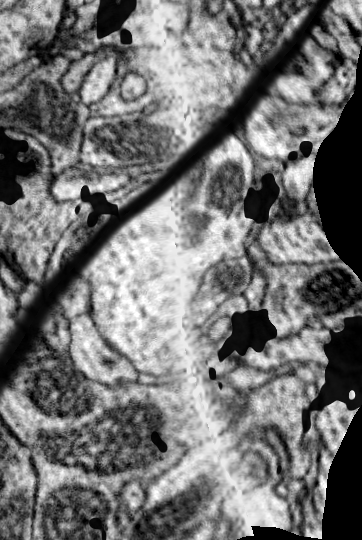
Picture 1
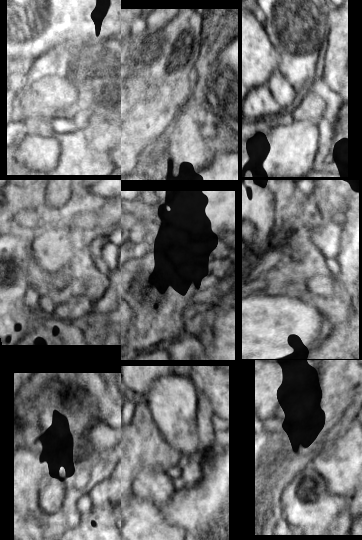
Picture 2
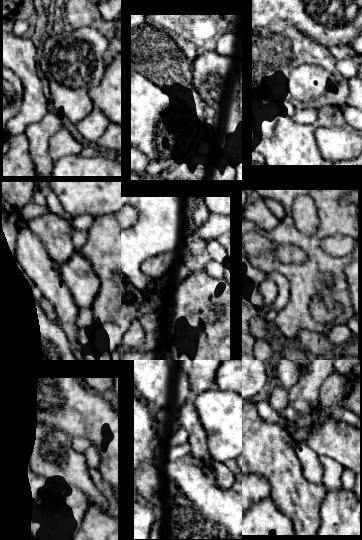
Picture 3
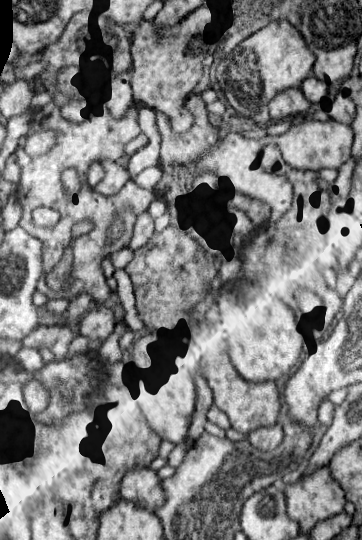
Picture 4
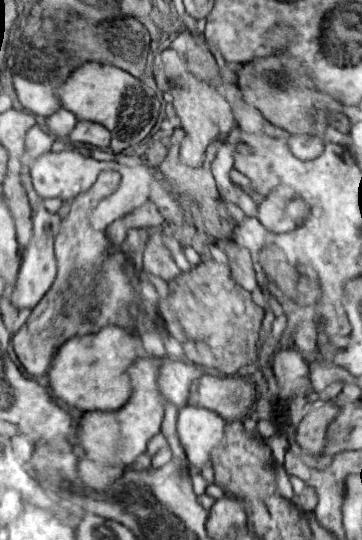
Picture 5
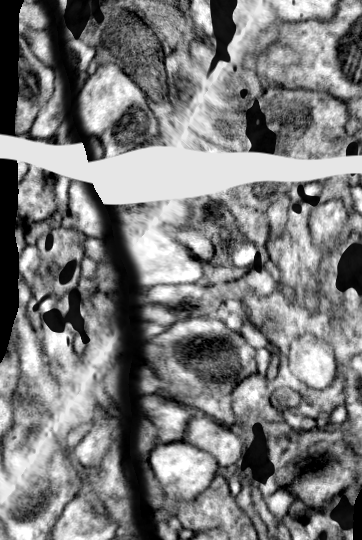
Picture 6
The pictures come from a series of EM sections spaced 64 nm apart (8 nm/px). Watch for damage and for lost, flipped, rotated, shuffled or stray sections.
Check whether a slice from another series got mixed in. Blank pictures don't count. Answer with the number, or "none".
1

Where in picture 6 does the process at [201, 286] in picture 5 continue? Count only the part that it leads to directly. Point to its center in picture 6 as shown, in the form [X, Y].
[213, 356]

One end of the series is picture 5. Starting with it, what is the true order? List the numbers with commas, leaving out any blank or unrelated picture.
5, 4, 3, 2, 6

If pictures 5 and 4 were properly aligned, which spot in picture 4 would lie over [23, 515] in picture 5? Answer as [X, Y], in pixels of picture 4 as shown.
[327, 487]

